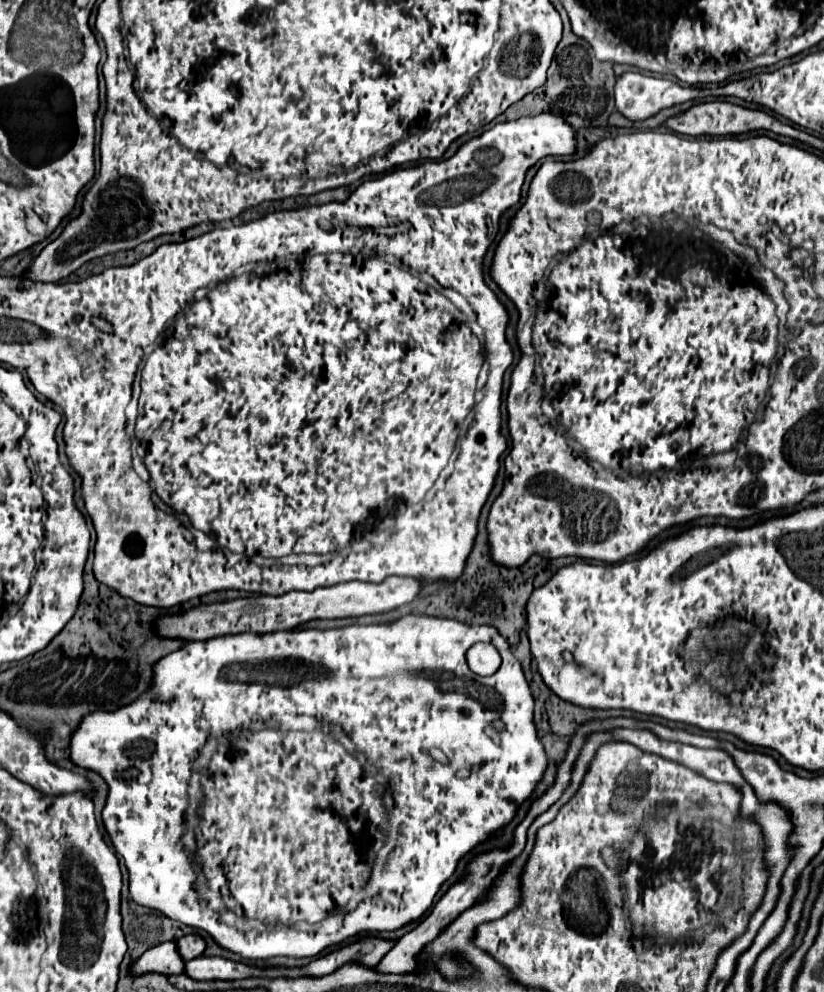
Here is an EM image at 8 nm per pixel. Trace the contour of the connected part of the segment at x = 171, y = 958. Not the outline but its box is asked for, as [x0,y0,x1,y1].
[131,941,185,975]

